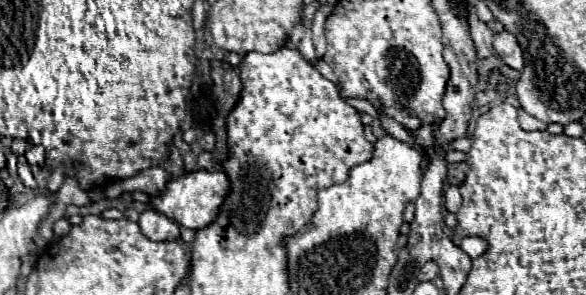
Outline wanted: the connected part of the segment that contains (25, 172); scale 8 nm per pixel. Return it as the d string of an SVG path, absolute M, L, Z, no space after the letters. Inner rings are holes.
M24 155L18 156L18 175L23 184L31 189L37 188L36 180L33 177L31 167Z

